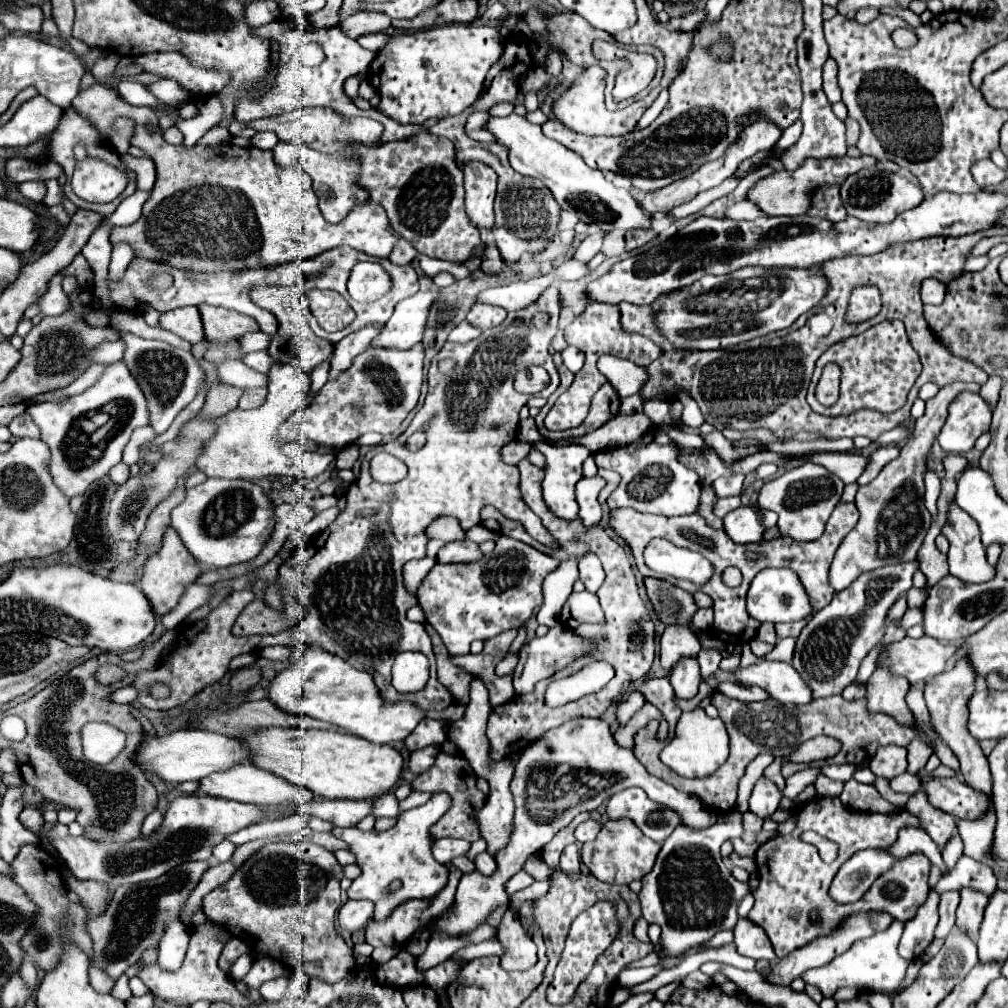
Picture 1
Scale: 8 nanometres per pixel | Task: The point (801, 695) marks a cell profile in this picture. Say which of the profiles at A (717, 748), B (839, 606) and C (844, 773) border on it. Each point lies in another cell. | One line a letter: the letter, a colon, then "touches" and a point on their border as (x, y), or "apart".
A: apart
B: touches (803, 680)
C: apart

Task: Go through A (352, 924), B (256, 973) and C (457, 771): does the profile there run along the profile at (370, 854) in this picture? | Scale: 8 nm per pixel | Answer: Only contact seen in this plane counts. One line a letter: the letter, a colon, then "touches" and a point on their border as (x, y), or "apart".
A: touches (366, 899)
B: apart
C: touches (445, 813)

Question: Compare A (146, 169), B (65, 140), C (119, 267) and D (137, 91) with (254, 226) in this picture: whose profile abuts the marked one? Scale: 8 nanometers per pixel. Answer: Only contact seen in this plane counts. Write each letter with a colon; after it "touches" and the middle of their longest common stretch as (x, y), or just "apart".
A: touches (155, 169)
B: touches (88, 121)
C: touches (128, 245)
D: touches (131, 103)

